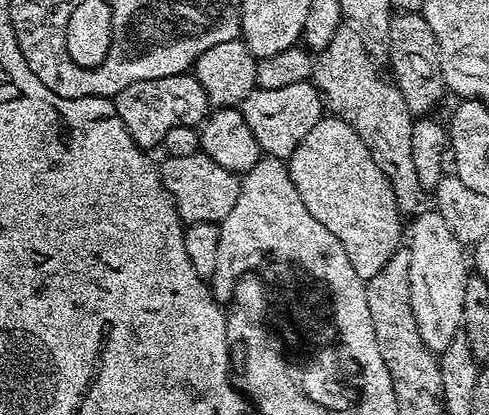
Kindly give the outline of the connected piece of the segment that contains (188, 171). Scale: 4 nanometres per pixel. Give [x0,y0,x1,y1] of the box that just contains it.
[159,152,241,224]

